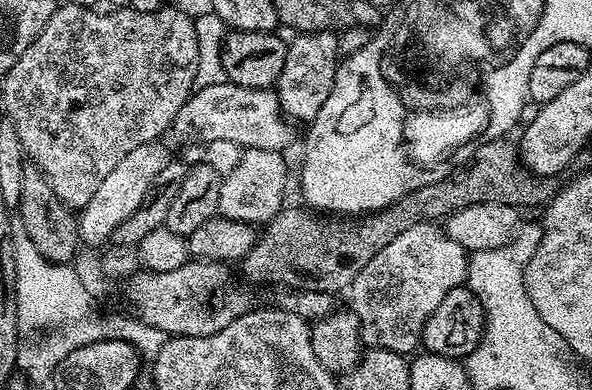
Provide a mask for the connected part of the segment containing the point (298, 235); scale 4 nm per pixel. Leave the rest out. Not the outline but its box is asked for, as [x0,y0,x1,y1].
[239,140,560,295]

